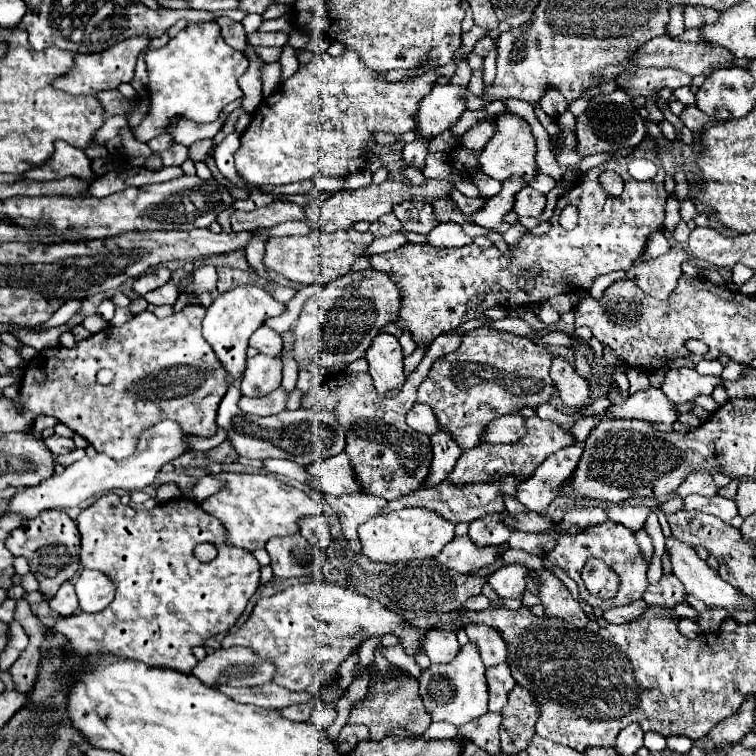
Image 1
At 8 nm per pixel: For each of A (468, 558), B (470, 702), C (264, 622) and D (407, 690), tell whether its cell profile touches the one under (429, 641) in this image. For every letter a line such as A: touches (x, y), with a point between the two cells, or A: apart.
A: apart
B: touches (447, 661)
C: touches (421, 639)
D: apart

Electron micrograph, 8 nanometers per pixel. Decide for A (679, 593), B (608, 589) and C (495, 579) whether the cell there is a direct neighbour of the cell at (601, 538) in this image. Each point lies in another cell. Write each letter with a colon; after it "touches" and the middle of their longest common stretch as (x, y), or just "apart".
A: touches (644, 590)
B: touches (611, 568)
C: apart

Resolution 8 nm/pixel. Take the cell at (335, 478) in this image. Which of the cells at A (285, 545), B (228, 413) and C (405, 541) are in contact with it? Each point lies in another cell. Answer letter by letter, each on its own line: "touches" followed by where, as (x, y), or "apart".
A: apart
B: touches (324, 458)
C: apart

